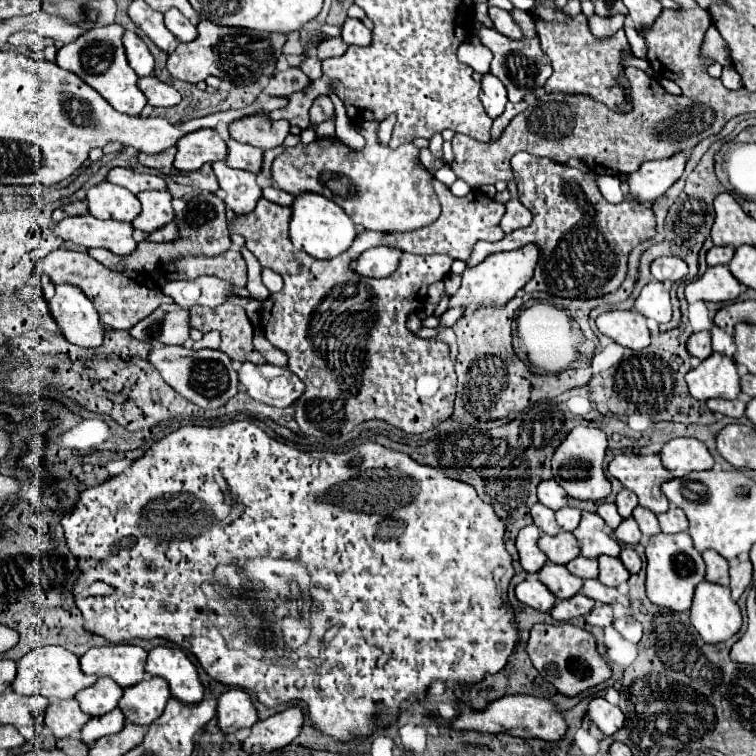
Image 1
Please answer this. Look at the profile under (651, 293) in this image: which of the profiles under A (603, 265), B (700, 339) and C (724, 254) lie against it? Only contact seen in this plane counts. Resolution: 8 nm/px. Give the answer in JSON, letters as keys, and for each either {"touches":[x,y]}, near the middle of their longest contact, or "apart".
{"A":"apart","B":"apart","C":"apart"}

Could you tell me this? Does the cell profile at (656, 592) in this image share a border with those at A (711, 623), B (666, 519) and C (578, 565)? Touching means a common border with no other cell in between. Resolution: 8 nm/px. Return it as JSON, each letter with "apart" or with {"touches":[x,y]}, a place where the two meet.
{"A":{"touches":[693,593]},"B":{"touches":[673,532]},"C":"apart"}

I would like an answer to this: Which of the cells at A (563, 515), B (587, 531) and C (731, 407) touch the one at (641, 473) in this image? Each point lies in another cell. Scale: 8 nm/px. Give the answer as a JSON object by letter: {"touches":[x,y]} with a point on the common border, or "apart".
{"A":"apart","B":"apart","C":"apart"}

